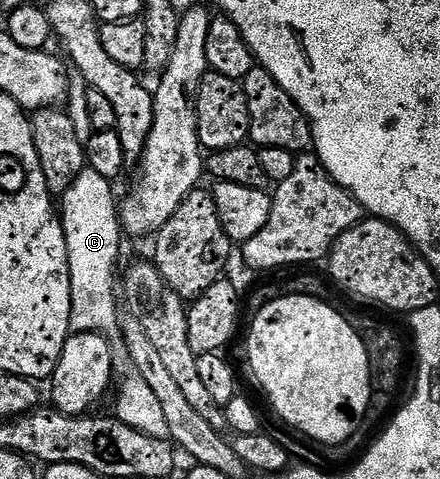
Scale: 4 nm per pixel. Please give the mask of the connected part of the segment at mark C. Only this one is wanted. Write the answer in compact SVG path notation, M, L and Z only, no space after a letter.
M85 168L81 173L78 174L77 180L73 182L66 190L66 192L60 197L59 202L61 202L61 208L59 207L59 219L62 226L62 234L65 236L65 244L66 244L66 264L69 270L69 282L70 282L70 312L69 312L69 328L71 330L71 334L101 334L105 338L110 340L112 345L112 351L114 353L122 353L124 351L124 344L122 342L122 338L120 336L120 323L121 316L117 314L117 306L119 310L119 304L117 301L117 290L113 288L113 266L119 256L119 248L121 246L121 236L123 237L123 230L121 227L121 223L118 219L118 207L117 200L115 202L113 198L113 194L111 192L112 183L96 172L96 170Z

